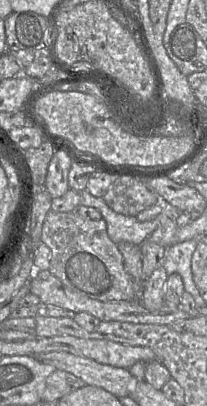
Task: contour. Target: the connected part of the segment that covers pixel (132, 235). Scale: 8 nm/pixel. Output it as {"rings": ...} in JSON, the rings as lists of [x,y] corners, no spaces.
{"rings":[[[87,190],[80,192],[81,206],[96,208],[102,215],[107,225],[109,238],[117,245],[121,242],[129,242],[140,246],[141,243],[159,226],[162,218],[176,221],[181,211],[169,203],[163,203],[161,214],[150,221],[141,222],[134,216],[126,216],[116,213],[104,201],[103,198],[91,195]]]}

